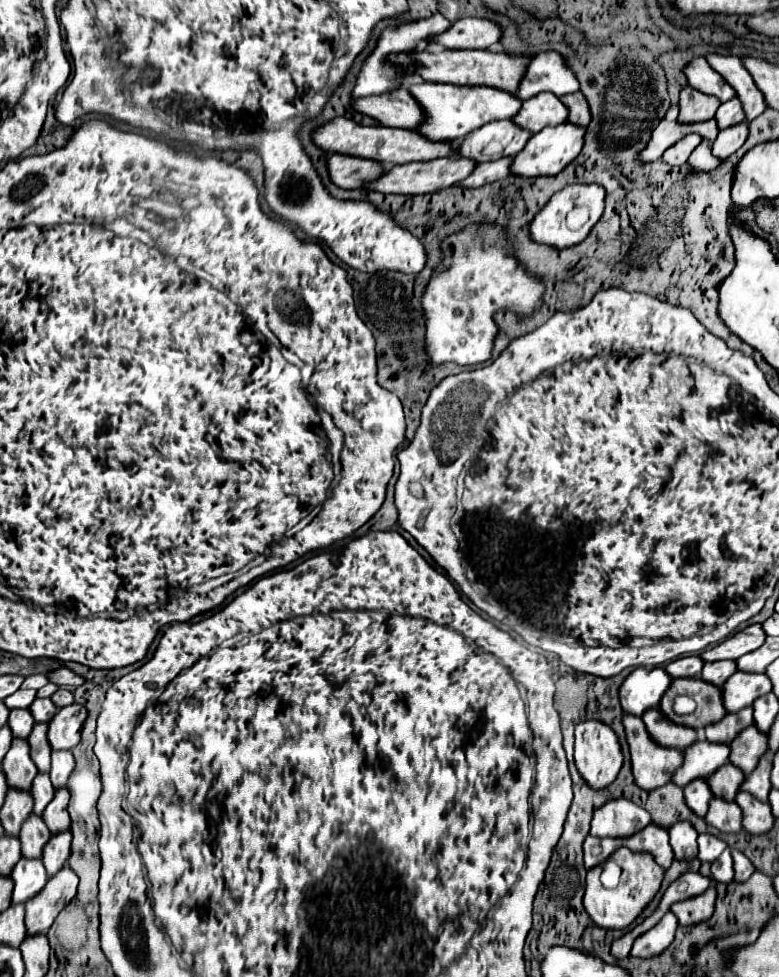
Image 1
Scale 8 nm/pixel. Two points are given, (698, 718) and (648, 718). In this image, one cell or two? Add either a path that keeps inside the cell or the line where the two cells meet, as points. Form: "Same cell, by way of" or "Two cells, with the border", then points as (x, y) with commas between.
Two cells, with the border (659, 708), (664, 713), (664, 716), (668, 717), (673, 723), (689, 726), (690, 728), (696, 730)

